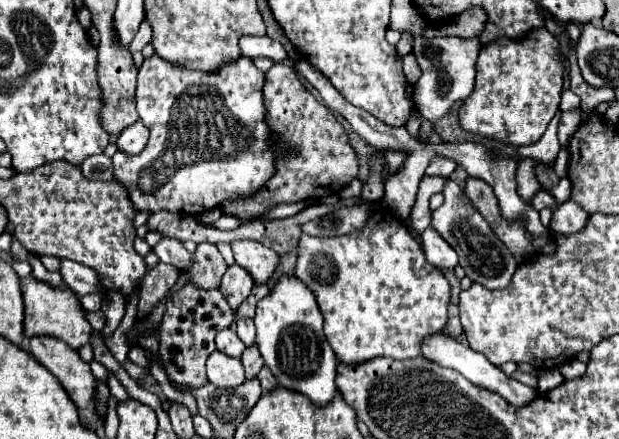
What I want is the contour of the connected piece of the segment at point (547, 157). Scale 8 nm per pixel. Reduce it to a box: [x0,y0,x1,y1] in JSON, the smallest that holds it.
[519,112,561,164]

